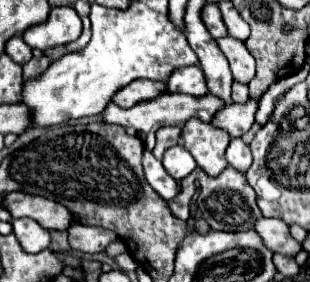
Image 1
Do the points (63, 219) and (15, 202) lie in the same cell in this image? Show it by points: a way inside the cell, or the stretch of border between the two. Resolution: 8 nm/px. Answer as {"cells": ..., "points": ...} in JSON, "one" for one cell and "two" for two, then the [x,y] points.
{"cells":"one","points":[[39,213]]}

